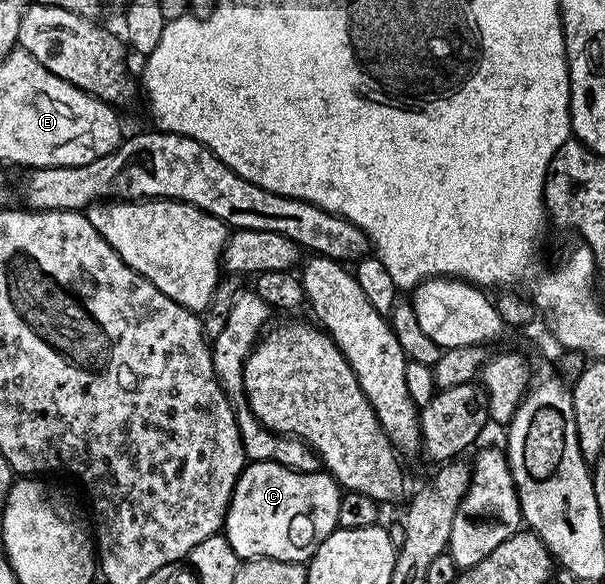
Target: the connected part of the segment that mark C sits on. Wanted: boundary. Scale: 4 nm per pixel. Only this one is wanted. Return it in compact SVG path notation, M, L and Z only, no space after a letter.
M254 460L246 463L237 485L233 487L233 496L229 499L229 509L225 512L223 534L231 542L238 561L257 560L261 556L276 560L290 560L296 564L308 562L315 550L337 529L339 502L342 487L329 475L328 471L296 472L294 468L283 466L279 462Z

